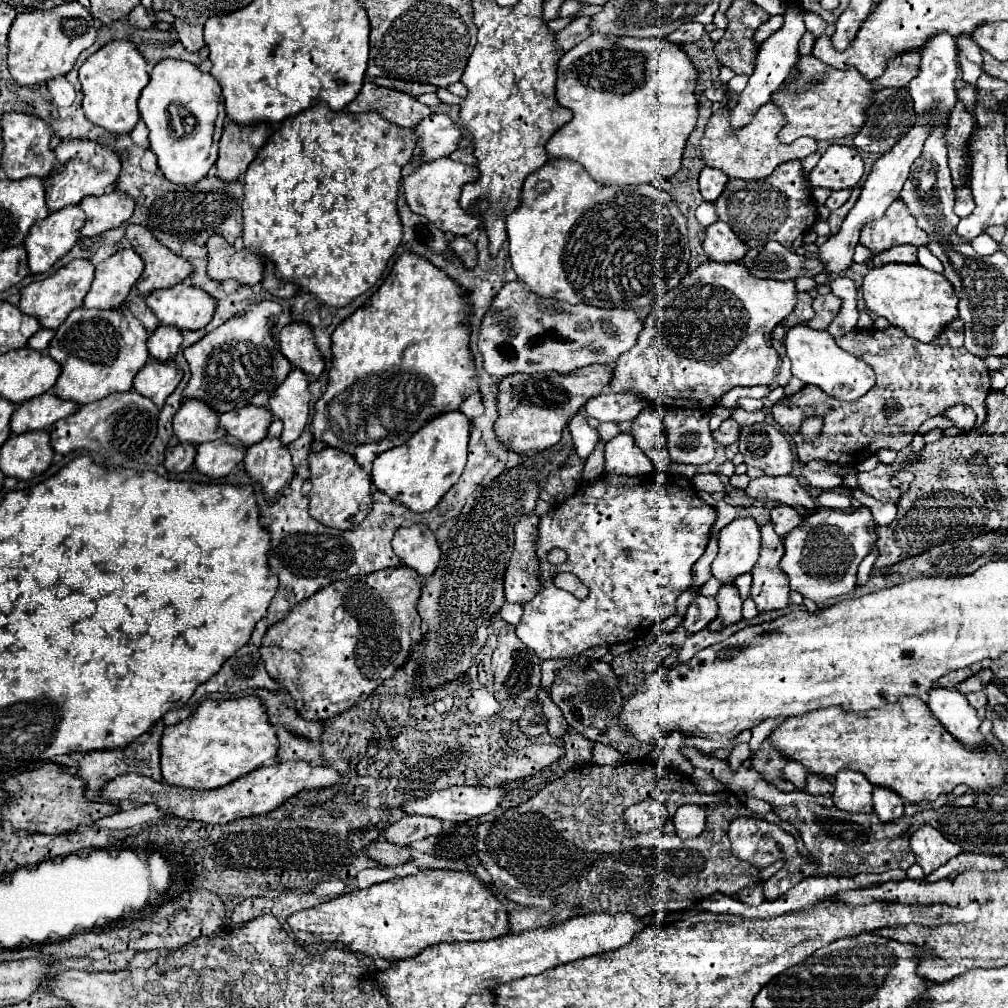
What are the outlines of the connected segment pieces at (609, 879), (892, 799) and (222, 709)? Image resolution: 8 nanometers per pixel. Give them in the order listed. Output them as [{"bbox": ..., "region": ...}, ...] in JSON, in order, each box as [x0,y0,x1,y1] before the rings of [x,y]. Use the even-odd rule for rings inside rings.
[{"bbox":[476,760,784,918],"region":[[[648,760],[628,762],[620,766],[596,766],[588,764],[580,770],[568,772],[564,778],[544,786],[536,796],[530,800],[508,808],[498,818],[484,822],[476,828],[476,848],[482,866],[492,876],[494,886],[504,894],[508,900],[520,906],[538,906],[544,910],[550,908],[574,908],[580,912],[604,912],[604,914],[618,914],[630,912],[638,918],[648,914],[660,912],[676,912],[680,902],[698,902],[708,898],[714,892],[728,892],[736,894],[740,888],[750,884],[762,884],[766,878],[776,874],[784,862],[774,862],[768,866],[768,872],[756,870],[748,864],[742,864],[736,856],[732,856],[730,840],[728,840],[728,826],[732,818],[751,816],[750,810],[742,804],[736,794],[729,792],[728,798],[722,804],[712,804],[706,816],[706,828],[700,836],[688,840],[688,844],[676,836],[672,822],[670,828],[660,828],[648,834],[638,834],[626,830],[622,820],[622,810],[630,804],[642,800],[640,788],[646,786],[646,798],[652,798],[656,792],[672,792],[676,782],[684,780],[682,774],[656,766]],[[646,876],[656,876],[656,886],[648,886]]]},{"bbox":[874,788,904,822],"region":[[[874,788],[874,812],[882,822],[894,822],[904,814],[904,802],[896,794],[888,794],[888,790]]]},{"bbox":[160,696,278,790],"region":[[[246,696],[240,700],[206,700],[198,706],[198,710],[186,720],[166,726],[160,740],[160,770],[162,778],[170,786],[182,786],[190,790],[214,790],[236,778],[260,768],[268,766],[276,760],[278,738],[274,728],[268,724],[266,710],[262,708],[256,696]]]}]

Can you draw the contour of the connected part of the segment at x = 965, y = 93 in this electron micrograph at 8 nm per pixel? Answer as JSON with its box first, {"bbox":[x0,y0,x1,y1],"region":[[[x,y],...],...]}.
{"bbox":[958,86,976,114],"region":[[[964,86],[962,90],[958,90],[958,98],[964,102],[964,106],[968,106],[968,110],[974,114],[974,106],[976,106],[976,90],[972,86]]]}

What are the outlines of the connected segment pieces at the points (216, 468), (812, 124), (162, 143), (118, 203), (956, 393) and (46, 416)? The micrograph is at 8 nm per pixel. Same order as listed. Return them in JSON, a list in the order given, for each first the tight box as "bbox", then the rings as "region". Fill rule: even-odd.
[{"bbox":[194,440,244,480],"region":[[[228,440],[204,442],[198,446],[194,466],[198,472],[218,480],[228,476],[244,460],[244,452],[244,444],[228,444]]]},{"bbox":[772,56,874,144],"region":[[[814,56],[798,58],[798,68],[802,70],[800,78],[794,82],[784,82],[784,86],[772,94],[788,124],[780,130],[780,140],[784,144],[792,144],[800,136],[808,136],[814,140],[838,140],[846,136],[856,136],[858,130],[866,122],[866,110],[874,102],[874,88],[856,68],[836,70],[820,64]],[[824,74],[824,82],[812,84],[810,78]]]},{"bbox":[138,58,226,184],"region":[[[164,58],[150,72],[150,82],[142,90],[142,96],[138,100],[138,110],[150,130],[150,150],[156,154],[158,166],[164,172],[164,176],[170,182],[178,182],[178,184],[196,184],[198,180],[202,180],[218,158],[218,140],[226,118],[224,96],[216,78],[212,74],[200,72],[200,68],[190,62]]]},{"bbox":[80,190,134,236],"region":[[[110,190],[102,196],[84,198],[80,208],[86,212],[82,236],[98,236],[126,222],[134,212],[134,200],[120,190]]]},{"bbox":[772,318,990,468],"region":[[[956,318],[956,322],[952,322],[950,326],[946,326],[944,334],[936,338],[936,342],[930,342],[930,344],[922,344],[922,342],[916,342],[914,338],[906,338],[906,334],[902,330],[896,330],[894,326],[886,330],[876,330],[876,328],[852,330],[850,334],[844,334],[842,338],[838,338],[836,344],[844,348],[846,352],[850,352],[852,356],[862,358],[866,364],[870,364],[872,370],[876,372],[876,384],[872,386],[872,390],[868,390],[866,396],[858,398],[856,402],[840,402],[840,400],[828,398],[828,394],[824,394],[816,386],[804,386],[798,394],[786,396],[772,406],[774,422],[788,434],[798,434],[802,422],[814,414],[822,418],[824,424],[816,440],[796,442],[800,462],[820,460],[820,462],[836,462],[840,466],[852,468],[882,448],[902,450],[912,444],[912,438],[924,420],[944,414],[944,410],[948,410],[950,406],[958,402],[972,406],[978,414],[978,426],[984,424],[984,418],[986,418],[984,400],[990,392],[990,372],[984,360],[976,358],[974,354],[968,354],[968,350],[964,348],[964,324],[960,322],[960,318]]]},{"bbox":[12,392,78,434],"region":[[[52,392],[40,394],[32,400],[22,402],[12,414],[12,432],[22,434],[28,430],[50,430],[52,424],[64,416],[70,416],[78,410],[78,404],[72,400],[62,400]]]}]

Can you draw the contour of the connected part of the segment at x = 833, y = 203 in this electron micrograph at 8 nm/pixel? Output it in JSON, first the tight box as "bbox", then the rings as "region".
{"bbox":[826,190,850,210],"region":[[[836,190],[836,192],[832,192],[830,198],[826,200],[826,208],[828,208],[828,210],[836,210],[836,208],[840,208],[848,198],[850,198],[850,192],[848,192],[848,190]]]}

